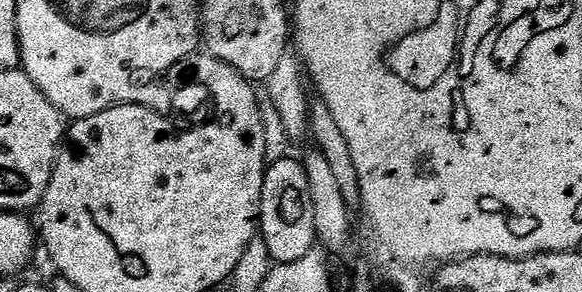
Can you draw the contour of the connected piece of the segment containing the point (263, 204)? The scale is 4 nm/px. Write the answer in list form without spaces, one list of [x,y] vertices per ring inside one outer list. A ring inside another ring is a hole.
[[[285,158],[268,164],[262,194],[260,195],[260,219],[258,232],[264,238],[266,249],[276,264],[299,264],[317,243],[314,230],[314,206],[310,202],[310,182],[306,182],[306,170],[299,159]]]

